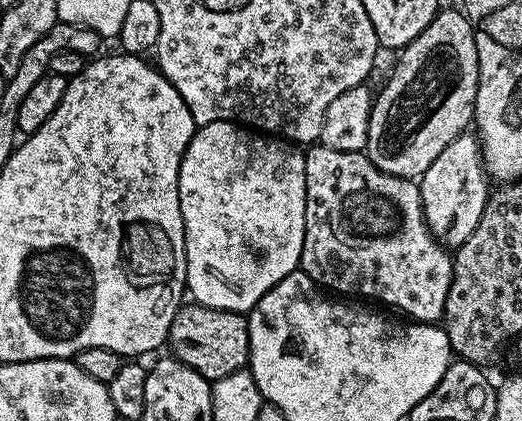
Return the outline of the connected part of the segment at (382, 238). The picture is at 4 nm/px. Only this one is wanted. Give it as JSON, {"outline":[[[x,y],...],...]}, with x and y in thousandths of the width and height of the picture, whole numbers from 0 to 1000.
{"outline":[[[602,342],[584,359],[584,368],[586,511],[575,639],[611,682],[642,701],[688,698],[693,713],[718,708],[739,727],[772,736],[780,758],[845,767],[858,684],[866,675],[870,615],[864,596],[837,575],[830,551],[816,539],[803,435],[728,409],[728,399],[720,399],[720,390],[713,390],[693,361],[644,361],[626,347]]]}

